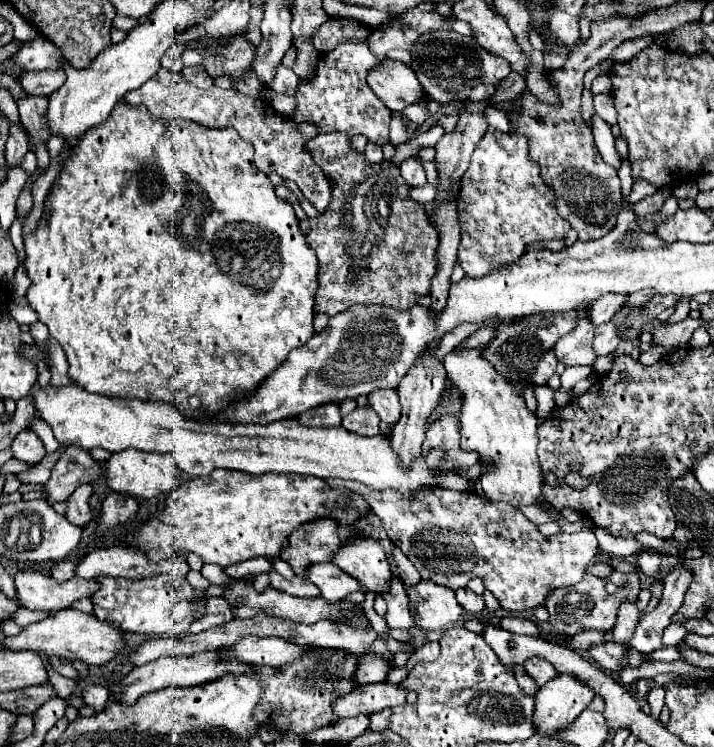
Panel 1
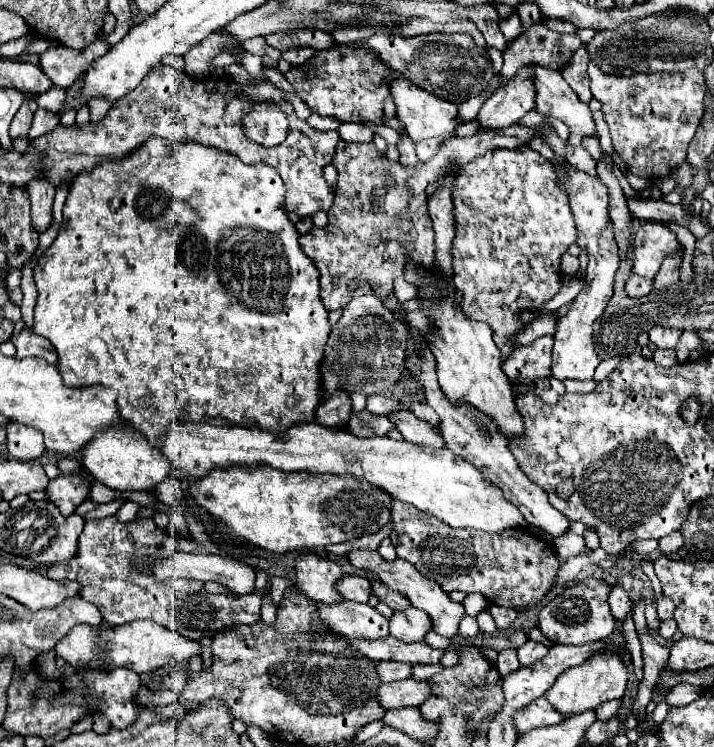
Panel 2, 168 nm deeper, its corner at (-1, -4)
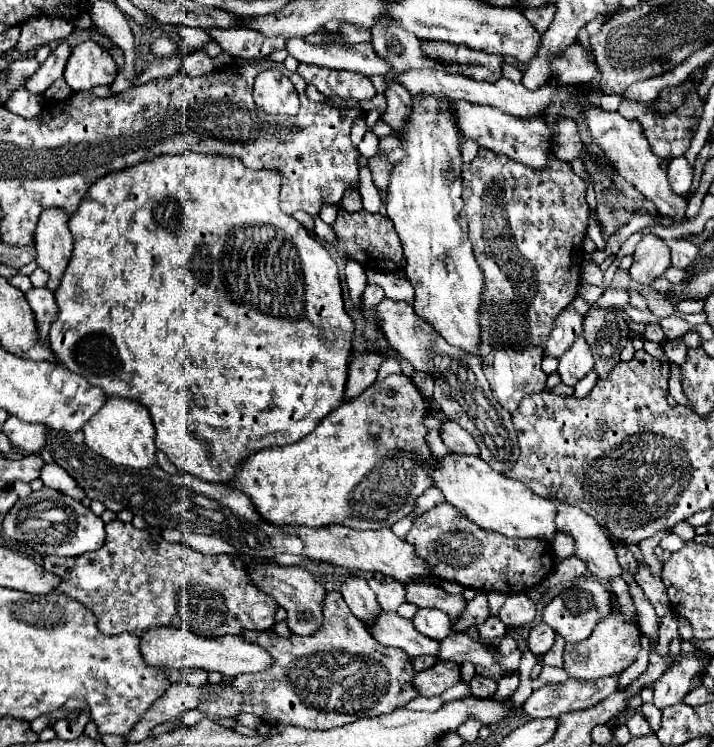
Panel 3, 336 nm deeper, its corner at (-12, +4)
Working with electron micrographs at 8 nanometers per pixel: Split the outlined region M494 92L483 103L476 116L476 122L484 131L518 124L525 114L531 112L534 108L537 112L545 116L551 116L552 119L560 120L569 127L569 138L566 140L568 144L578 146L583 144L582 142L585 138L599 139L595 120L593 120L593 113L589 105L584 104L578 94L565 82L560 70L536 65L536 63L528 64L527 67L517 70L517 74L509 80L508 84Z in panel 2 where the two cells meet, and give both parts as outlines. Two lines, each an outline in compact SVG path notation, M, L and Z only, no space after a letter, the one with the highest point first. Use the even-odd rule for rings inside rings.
M536 63L528 64L527 68L533 74L536 91L535 110L545 116L551 116L552 119L560 120L569 127L569 138L566 143L578 146L583 144L582 142L585 138L599 139L593 113L589 105L584 104L578 94L565 82L560 70L536 65Z
M527 67L517 70L508 84L494 92L476 116L476 122L484 131L518 124L527 112L535 109L533 74Z

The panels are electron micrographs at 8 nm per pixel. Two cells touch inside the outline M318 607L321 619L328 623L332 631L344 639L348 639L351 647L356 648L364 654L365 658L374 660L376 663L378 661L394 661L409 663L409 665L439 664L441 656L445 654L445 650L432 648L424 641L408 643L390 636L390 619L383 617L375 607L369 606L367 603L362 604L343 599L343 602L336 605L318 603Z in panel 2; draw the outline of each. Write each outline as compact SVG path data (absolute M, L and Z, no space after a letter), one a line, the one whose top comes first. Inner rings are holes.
M344 600L336 605L318 603L320 617L348 641L380 641L390 635L390 619L369 604Z
M390 636L380 641L349 641L365 658L378 661L394 661L415 664L439 664L445 650L432 648L424 641L416 643L403 642Z

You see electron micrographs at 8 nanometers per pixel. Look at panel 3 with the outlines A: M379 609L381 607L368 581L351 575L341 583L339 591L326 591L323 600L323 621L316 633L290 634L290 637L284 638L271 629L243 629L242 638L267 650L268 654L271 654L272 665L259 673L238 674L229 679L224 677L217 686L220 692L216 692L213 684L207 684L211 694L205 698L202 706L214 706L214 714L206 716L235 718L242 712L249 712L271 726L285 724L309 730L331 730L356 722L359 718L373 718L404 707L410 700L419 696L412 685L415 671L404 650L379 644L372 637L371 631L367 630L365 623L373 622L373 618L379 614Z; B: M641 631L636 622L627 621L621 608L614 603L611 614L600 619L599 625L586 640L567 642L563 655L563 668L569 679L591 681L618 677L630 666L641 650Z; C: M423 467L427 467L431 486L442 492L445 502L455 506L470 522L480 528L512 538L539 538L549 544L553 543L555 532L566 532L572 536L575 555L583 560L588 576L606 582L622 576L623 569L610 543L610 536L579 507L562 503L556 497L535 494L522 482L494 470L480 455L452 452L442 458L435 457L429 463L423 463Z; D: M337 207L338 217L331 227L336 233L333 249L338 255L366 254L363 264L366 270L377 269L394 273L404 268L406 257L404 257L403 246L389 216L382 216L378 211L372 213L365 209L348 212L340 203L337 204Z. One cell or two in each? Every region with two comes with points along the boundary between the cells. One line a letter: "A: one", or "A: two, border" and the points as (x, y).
A: two, border (339, 591), (347, 607), (364, 623)
B: one
C: two, border (546, 499), (555, 508), (554, 522), (557, 530)
D: one

